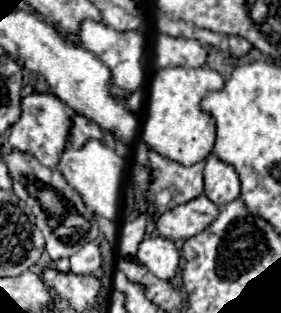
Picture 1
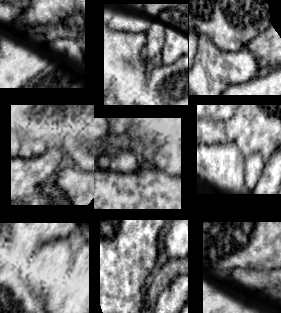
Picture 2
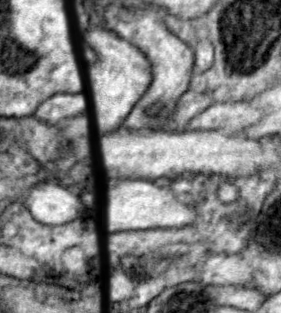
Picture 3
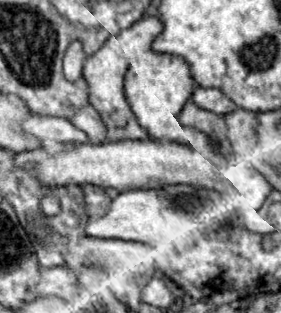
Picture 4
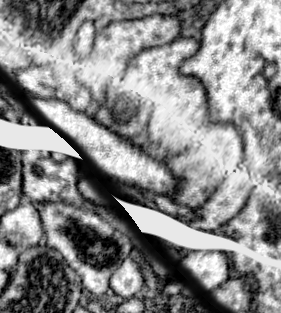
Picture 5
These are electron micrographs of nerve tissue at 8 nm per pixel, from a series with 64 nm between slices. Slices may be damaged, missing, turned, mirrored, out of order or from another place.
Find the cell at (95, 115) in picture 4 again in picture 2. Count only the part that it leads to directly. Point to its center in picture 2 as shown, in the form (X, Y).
(274, 168)

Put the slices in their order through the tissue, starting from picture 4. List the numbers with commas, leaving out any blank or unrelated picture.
4, 3, 5, 1, 2

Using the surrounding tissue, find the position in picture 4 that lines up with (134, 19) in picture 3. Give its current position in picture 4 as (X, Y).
(117, 10)

